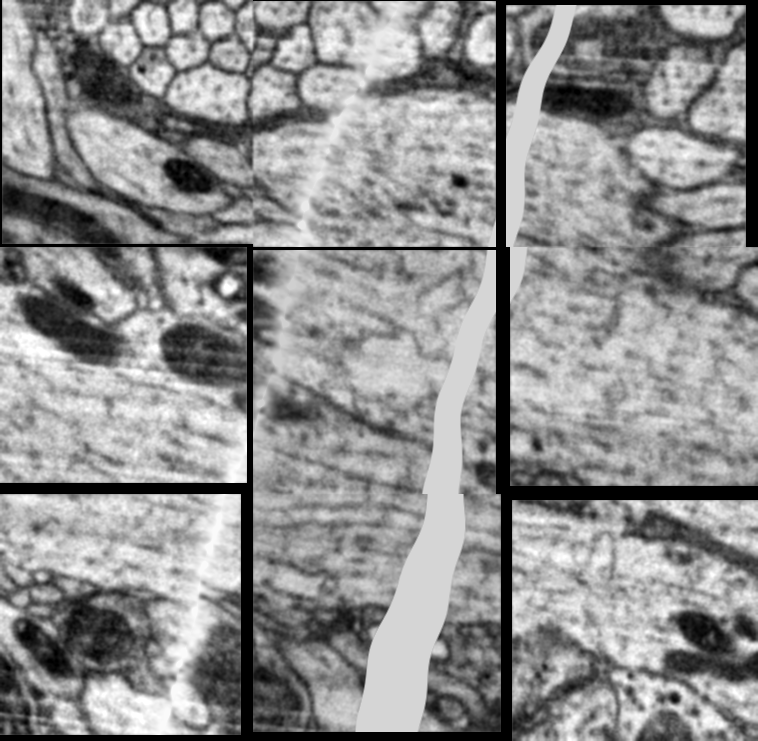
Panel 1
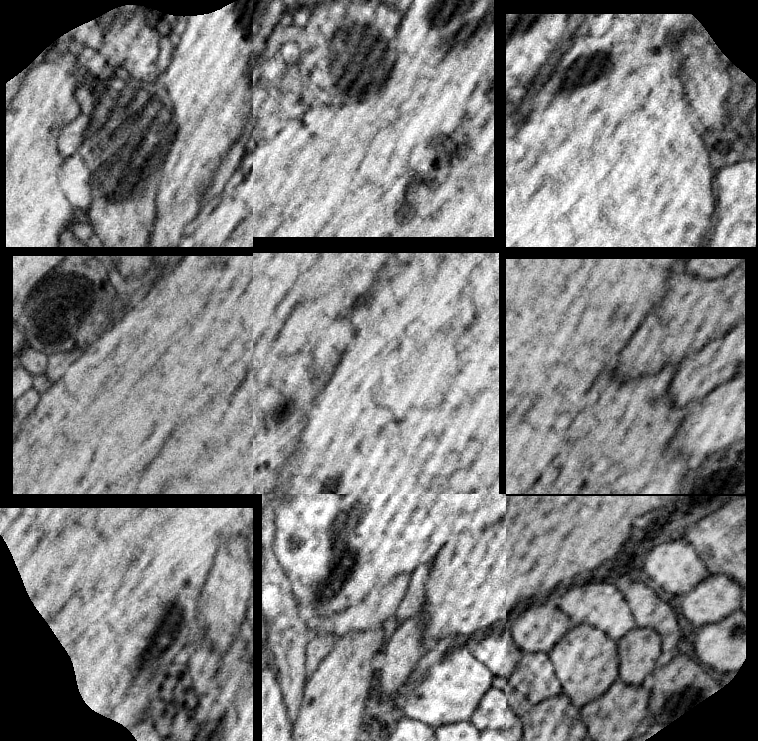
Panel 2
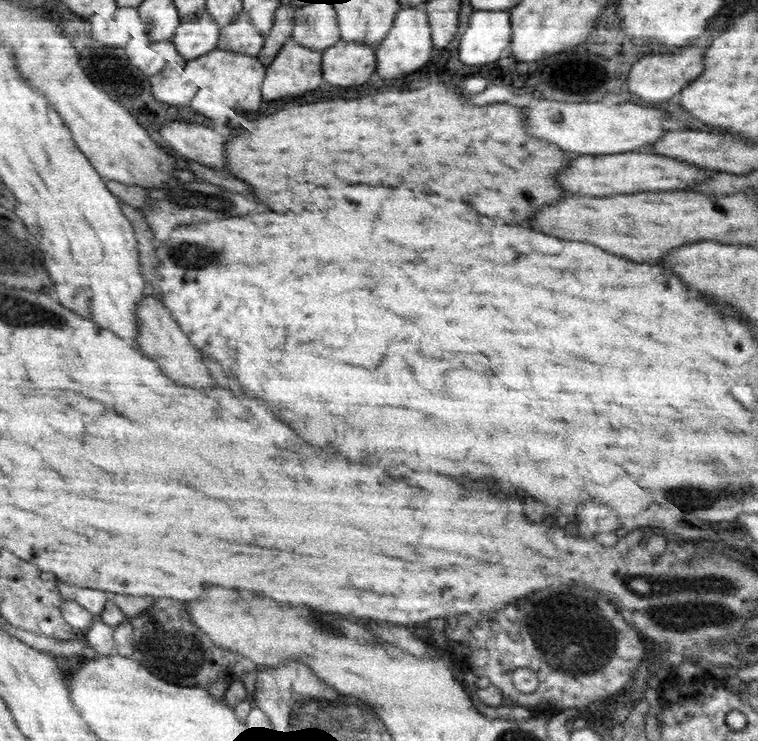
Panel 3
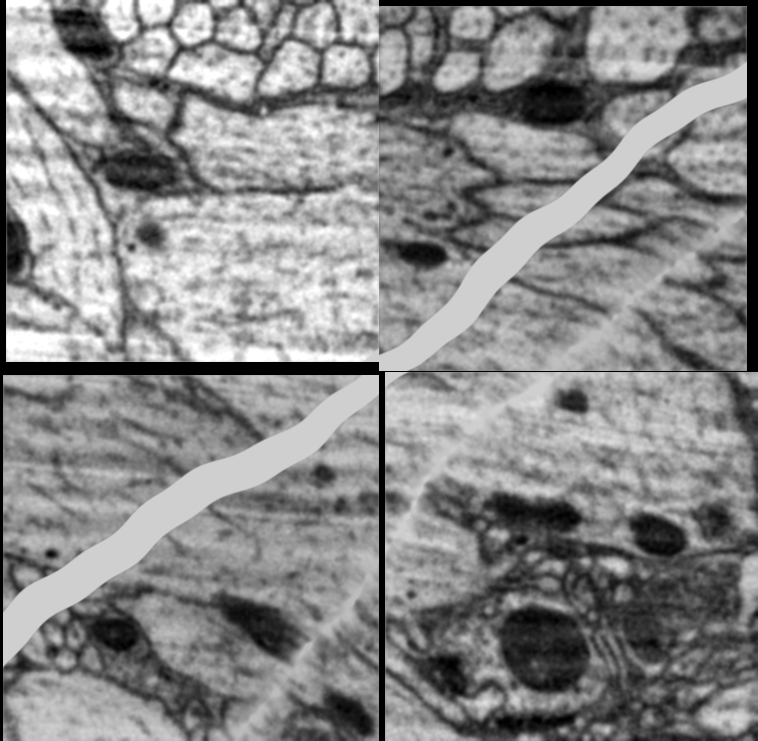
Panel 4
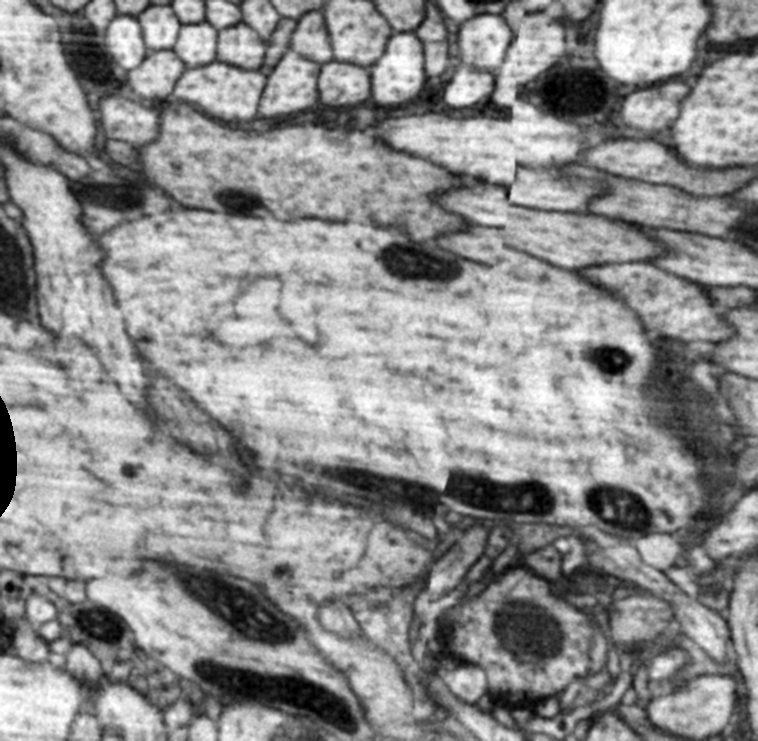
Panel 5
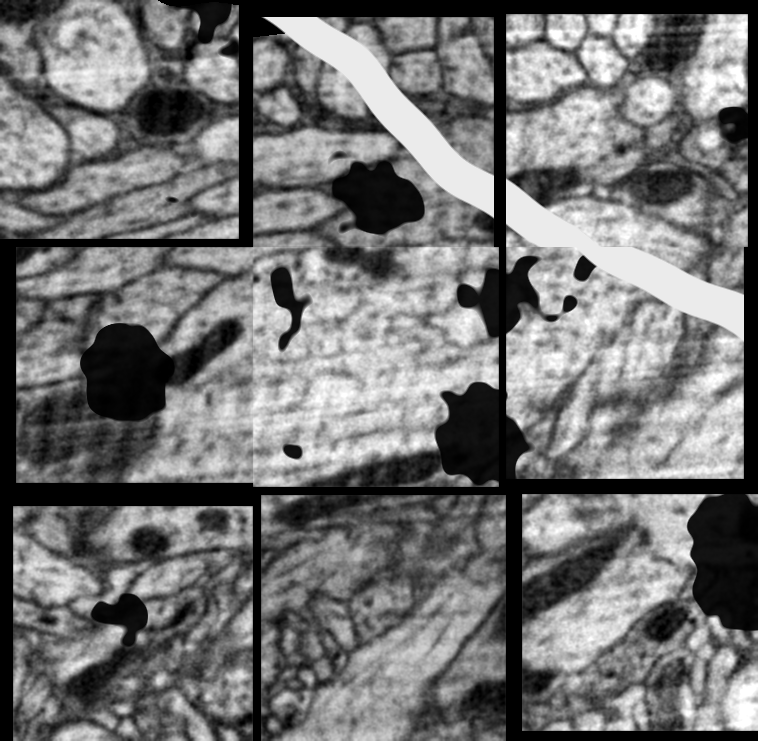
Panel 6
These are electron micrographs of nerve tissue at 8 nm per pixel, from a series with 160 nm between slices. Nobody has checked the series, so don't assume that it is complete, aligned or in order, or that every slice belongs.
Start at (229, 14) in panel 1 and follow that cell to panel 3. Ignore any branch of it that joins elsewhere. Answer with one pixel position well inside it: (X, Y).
(225, 4)

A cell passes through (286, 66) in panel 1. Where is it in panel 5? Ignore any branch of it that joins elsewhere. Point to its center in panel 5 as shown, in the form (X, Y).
(312, 38)

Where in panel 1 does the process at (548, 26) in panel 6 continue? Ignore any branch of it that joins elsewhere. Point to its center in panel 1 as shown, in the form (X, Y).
(186, 51)

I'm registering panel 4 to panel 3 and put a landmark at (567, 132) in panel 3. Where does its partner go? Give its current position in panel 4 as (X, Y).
(542, 157)

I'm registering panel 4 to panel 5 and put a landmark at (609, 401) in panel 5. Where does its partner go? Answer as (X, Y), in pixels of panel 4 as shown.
(628, 422)

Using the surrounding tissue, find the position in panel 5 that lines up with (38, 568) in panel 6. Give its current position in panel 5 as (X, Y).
(722, 531)

